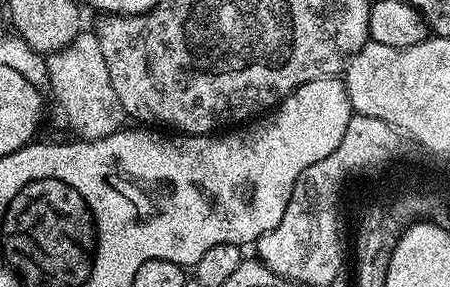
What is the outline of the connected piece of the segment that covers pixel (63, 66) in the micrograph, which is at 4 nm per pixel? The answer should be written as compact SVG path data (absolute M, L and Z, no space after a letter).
M83 30L82 34L46 60L50 78L49 94L54 94L56 102L62 106L70 127L79 140L103 139L123 130L128 116L123 107L118 106L116 89L108 77L108 65L104 65L104 53L100 53L100 41L93 30Z

